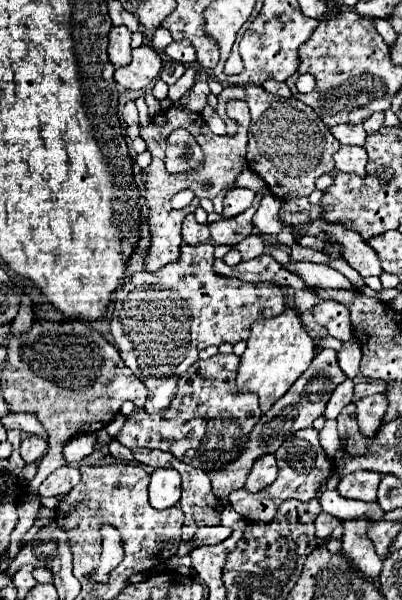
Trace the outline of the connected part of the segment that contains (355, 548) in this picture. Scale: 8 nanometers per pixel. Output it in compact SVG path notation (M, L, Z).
M346 520L344 522L344 536L342 536L342 552L348 562L352 562L364 578L374 580L382 570L382 560L376 554L372 542L368 542L364 534L364 526L368 520Z

